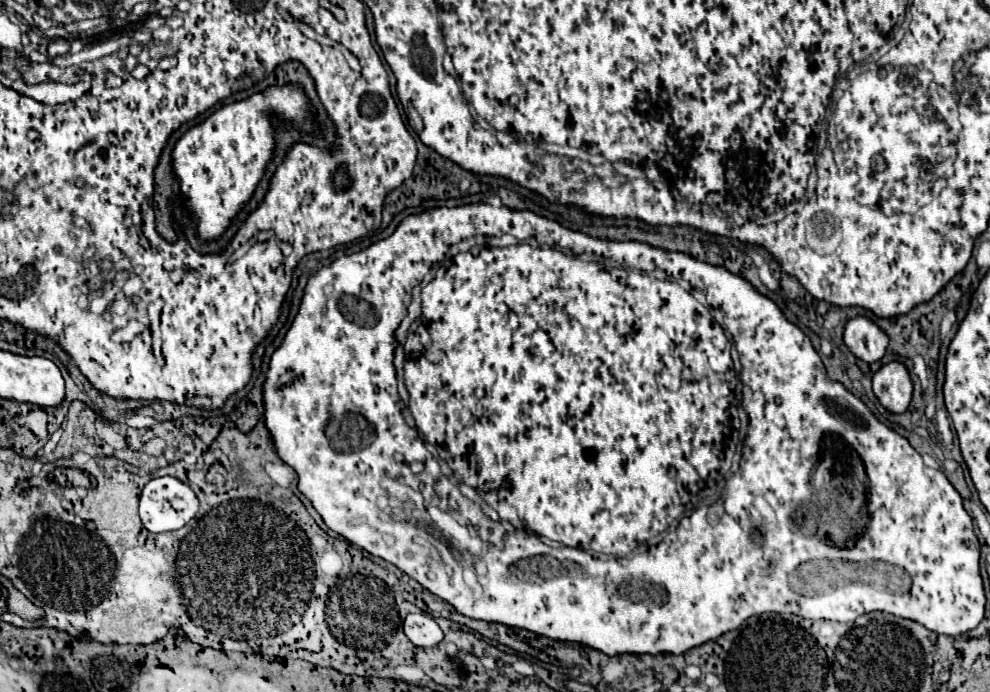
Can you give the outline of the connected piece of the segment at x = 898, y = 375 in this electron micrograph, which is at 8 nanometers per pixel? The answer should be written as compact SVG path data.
M898 360L884 364L872 378L874 394L890 412L904 412L912 400L912 380L906 366Z

